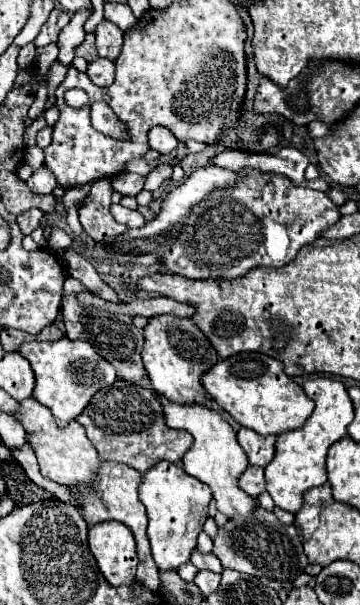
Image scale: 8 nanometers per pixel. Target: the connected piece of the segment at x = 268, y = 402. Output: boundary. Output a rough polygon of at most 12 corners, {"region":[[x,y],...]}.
{"region":[[235,353],[201,383],[261,435],[301,427],[313,401],[281,361]]}

